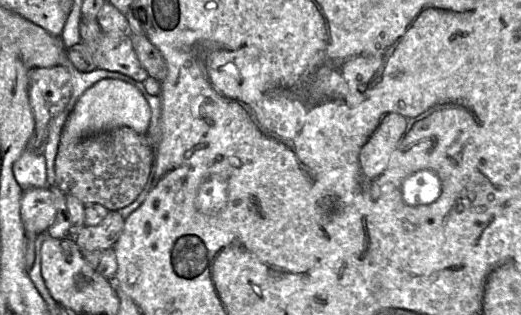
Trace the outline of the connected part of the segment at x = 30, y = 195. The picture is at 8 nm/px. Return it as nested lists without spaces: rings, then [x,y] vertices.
[[[48,187],[30,188],[23,192],[20,207],[25,239],[46,232],[54,220],[53,194]]]

